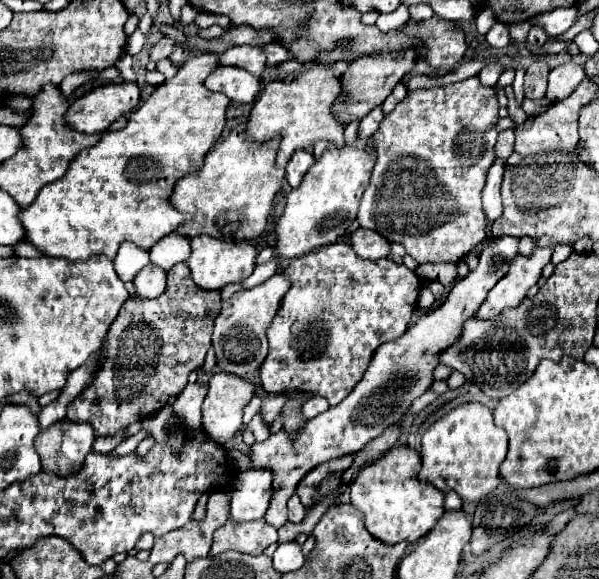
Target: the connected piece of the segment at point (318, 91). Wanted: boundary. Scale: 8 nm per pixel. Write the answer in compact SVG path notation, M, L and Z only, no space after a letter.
M323 66L305 68L289 84L281 80L273 80L265 84L257 102L251 106L251 116L247 118L245 124L245 136L249 138L249 142L255 144L277 138L281 142L275 160L277 168L285 168L295 150L311 150L313 144L319 140L343 146L345 144L343 124L329 110L331 102L339 96L339 92L341 92L339 76L335 76L331 68L323 68Z

